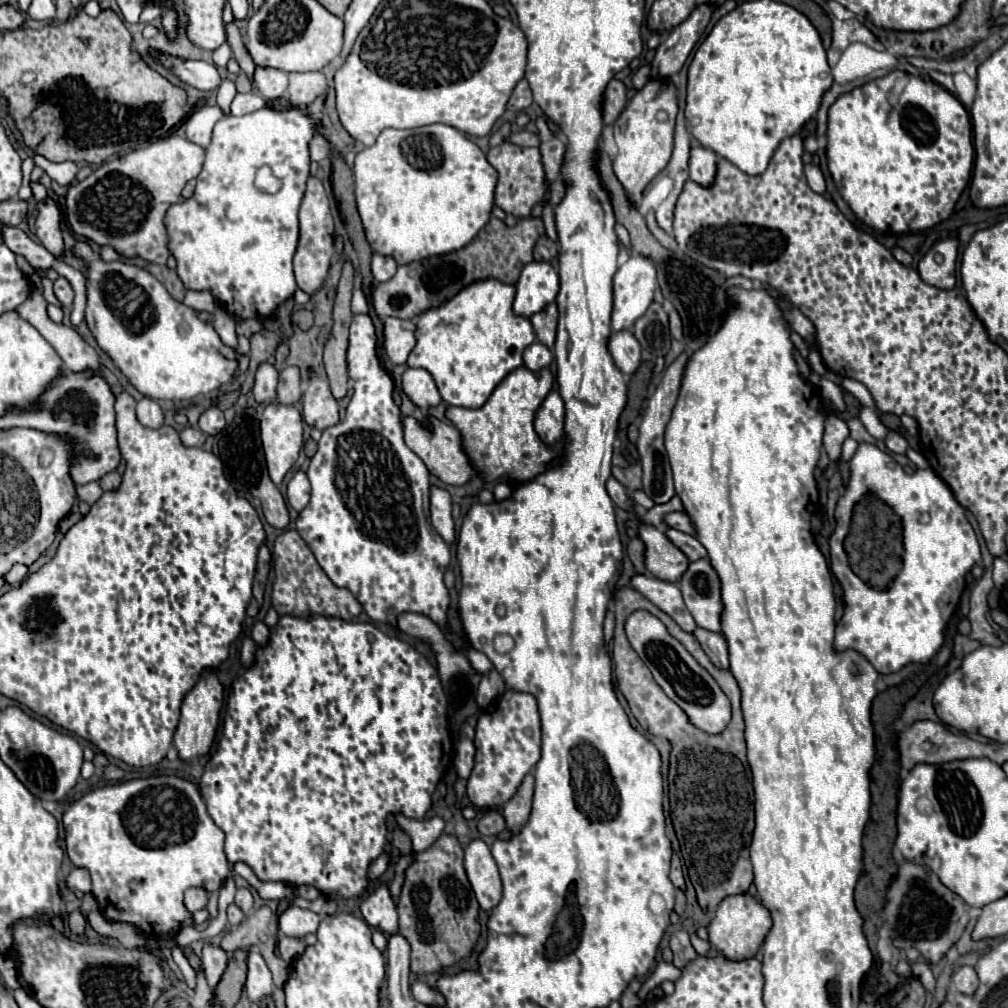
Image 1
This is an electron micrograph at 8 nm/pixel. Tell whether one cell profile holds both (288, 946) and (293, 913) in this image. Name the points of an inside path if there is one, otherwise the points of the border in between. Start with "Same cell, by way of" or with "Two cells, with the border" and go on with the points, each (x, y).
Two cells, with the border (278, 933), (286, 934), (290, 937), (299, 938), (305, 937), (310, 933), (316, 934)

